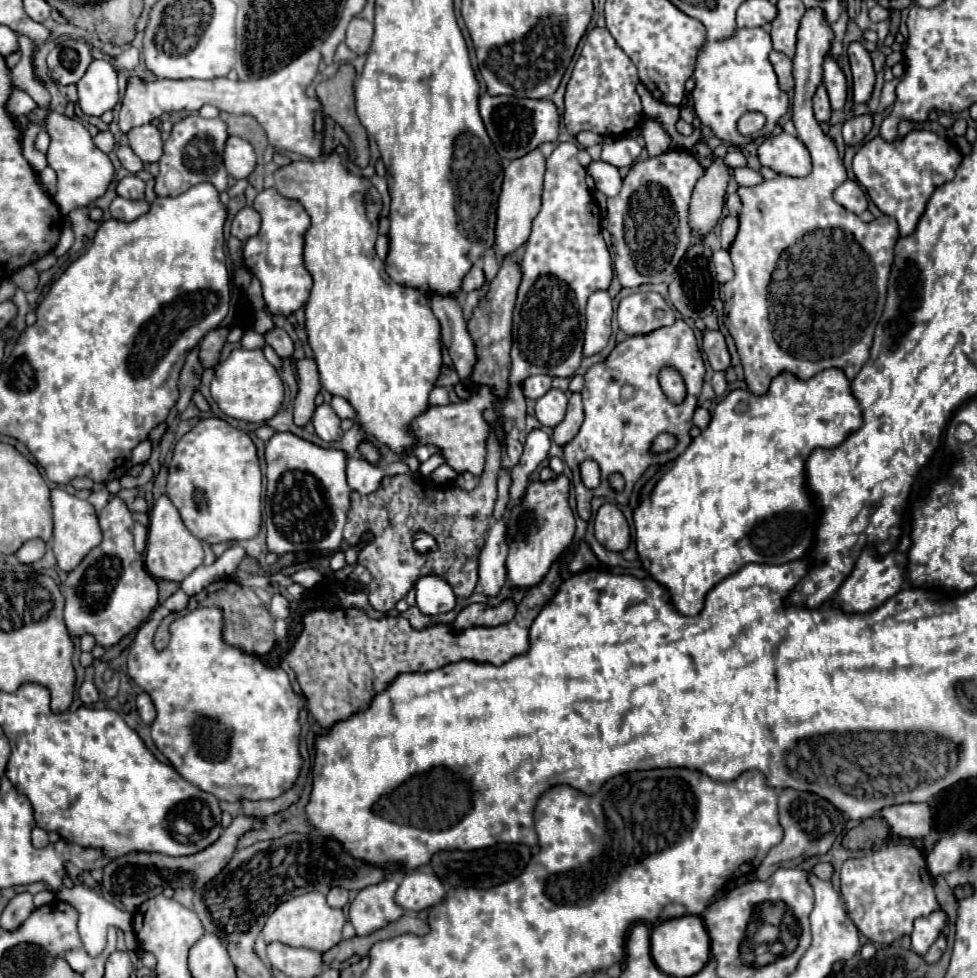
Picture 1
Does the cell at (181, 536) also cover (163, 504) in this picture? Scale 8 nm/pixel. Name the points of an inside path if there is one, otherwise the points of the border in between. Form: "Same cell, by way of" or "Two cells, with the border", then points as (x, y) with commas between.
Same cell, by way of (171, 516)

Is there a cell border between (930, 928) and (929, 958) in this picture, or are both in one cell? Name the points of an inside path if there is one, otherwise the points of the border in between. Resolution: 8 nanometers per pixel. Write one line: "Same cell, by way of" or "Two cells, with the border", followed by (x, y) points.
Two cells, with the border (922, 956), (925, 955), (929, 947), (942, 934), (945, 934)

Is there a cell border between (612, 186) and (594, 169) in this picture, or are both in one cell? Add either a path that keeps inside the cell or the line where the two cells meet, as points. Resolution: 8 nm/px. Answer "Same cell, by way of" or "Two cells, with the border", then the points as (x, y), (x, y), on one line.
Same cell, by way of (608, 174)

